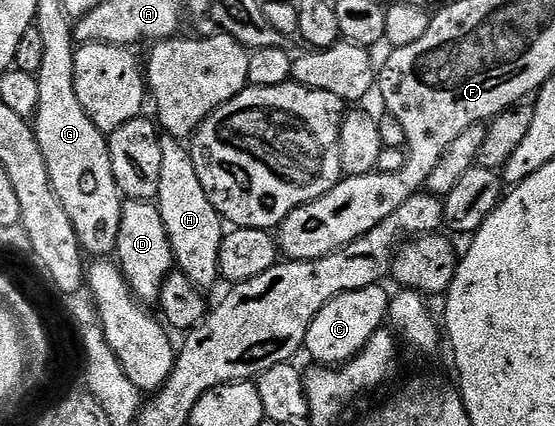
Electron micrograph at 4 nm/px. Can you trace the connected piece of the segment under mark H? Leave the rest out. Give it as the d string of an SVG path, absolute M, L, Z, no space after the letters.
M171 137L161 138L160 145L162 173L158 176L158 193L154 202L166 229L172 257L175 266L195 287L208 289L218 279L218 249L226 227L206 189L202 189L202 181L198 181L191 150L181 140Z

